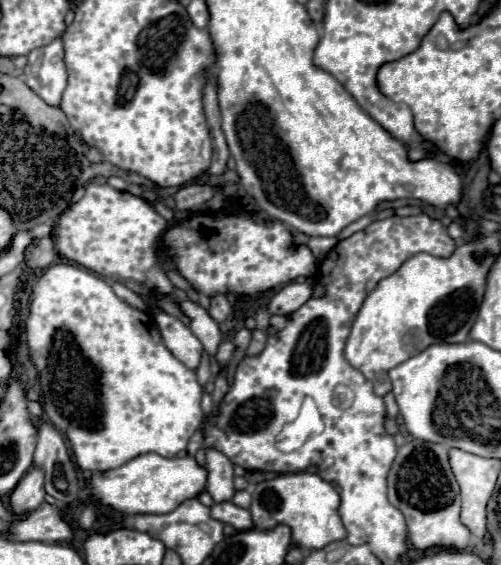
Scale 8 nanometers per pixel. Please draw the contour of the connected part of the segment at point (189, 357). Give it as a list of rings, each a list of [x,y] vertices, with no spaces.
[[[157,312],[155,324],[159,328],[159,334],[165,342],[165,346],[171,350],[171,354],[181,360],[187,368],[197,368],[199,358],[201,358],[201,342],[199,338],[177,318],[167,312]]]

